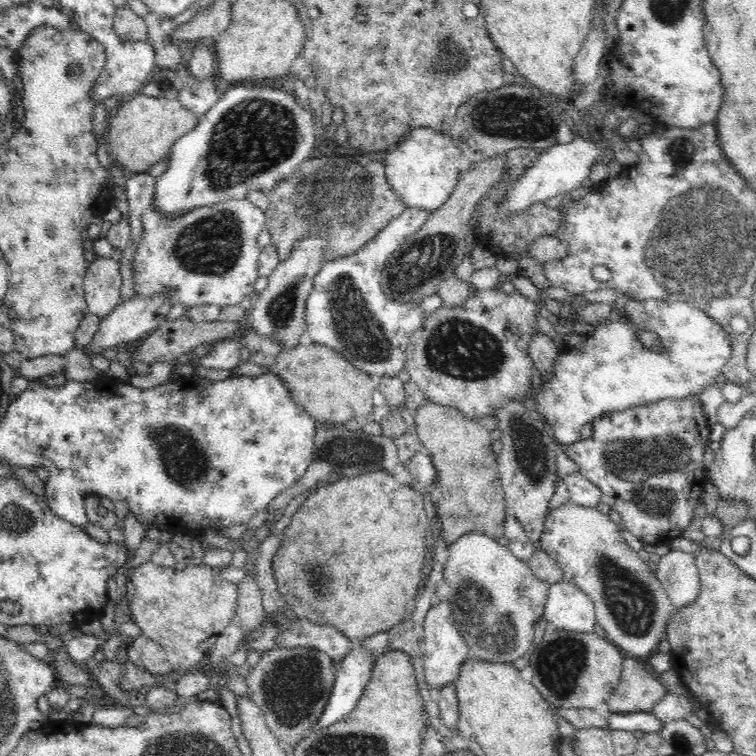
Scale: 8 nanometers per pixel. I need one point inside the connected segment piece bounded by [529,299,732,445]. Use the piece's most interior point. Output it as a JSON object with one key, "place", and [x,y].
{"place":[612,370]}

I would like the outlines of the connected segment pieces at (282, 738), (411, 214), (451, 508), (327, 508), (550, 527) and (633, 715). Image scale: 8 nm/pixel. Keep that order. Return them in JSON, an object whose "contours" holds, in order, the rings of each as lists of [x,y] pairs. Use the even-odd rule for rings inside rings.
{"contours":[[[[279,646],[266,650],[258,666],[246,676],[247,696],[261,710],[268,728],[286,751],[312,734],[318,724],[335,682],[337,670],[332,661],[329,654],[316,648]]],[[[405,208],[400,216],[394,217],[386,228],[361,249],[326,261],[322,265],[320,272],[316,274],[314,289],[306,300],[305,308],[305,332],[309,334],[313,343],[333,348],[356,368],[376,379],[382,376],[397,377],[405,370],[406,350],[412,334],[423,325],[428,314],[424,313],[424,309],[416,301],[402,303],[386,297],[386,293],[382,291],[382,270],[386,268],[386,260],[390,258],[390,254],[396,252],[408,236],[414,236],[418,230],[422,230],[428,215],[429,213],[421,208]]],[[[420,398],[420,406],[416,410],[414,420],[416,434],[423,444],[425,452],[428,452],[436,467],[438,480],[435,485],[442,490],[442,499],[435,506],[437,520],[442,522],[442,538],[444,545],[452,545],[460,536],[468,532],[481,532],[493,540],[499,541],[505,536],[504,524],[507,512],[505,493],[499,480],[497,456],[492,451],[492,431],[495,424],[484,417],[478,419],[466,418],[457,408],[442,406],[430,401],[428,398]]],[[[383,470],[376,472],[366,472],[356,477],[335,477],[331,481],[327,481],[314,488],[314,491],[309,494],[309,498],[300,506],[298,511],[292,516],[292,523],[282,532],[281,546],[273,558],[272,571],[276,577],[276,585],[278,591],[282,594],[284,602],[292,611],[294,617],[306,619],[310,623],[318,625],[334,626],[346,638],[349,638],[353,643],[363,641],[368,636],[374,636],[378,632],[383,632],[392,629],[396,624],[403,620],[406,604],[414,599],[422,580],[422,568],[424,568],[424,560],[426,560],[426,528],[428,528],[428,516],[424,512],[423,495],[420,492],[415,492],[412,487],[407,484],[398,484],[393,475]]],[[[567,503],[551,510],[547,515],[540,547],[558,562],[563,572],[563,580],[574,583],[592,599],[596,621],[606,631],[608,641],[632,656],[649,656],[657,652],[659,642],[665,637],[666,626],[678,609],[666,594],[657,573],[622,538],[621,525],[614,516],[603,514],[596,507],[586,508]]],[[[602,709],[608,718],[610,730],[630,731],[642,730],[643,732],[661,732],[662,721],[651,712],[609,712]]]]}

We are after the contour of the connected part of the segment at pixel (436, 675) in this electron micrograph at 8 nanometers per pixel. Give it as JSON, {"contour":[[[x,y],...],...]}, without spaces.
{"contour":[[[442,600],[438,606],[430,607],[424,625],[422,646],[422,660],[424,661],[425,681],[429,688],[444,688],[448,684],[455,684],[460,676],[462,662],[468,660],[468,645],[458,631],[455,616],[448,600]]]}

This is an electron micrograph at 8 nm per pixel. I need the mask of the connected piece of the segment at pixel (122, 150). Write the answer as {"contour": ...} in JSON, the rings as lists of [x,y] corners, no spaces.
{"contour":[[[137,92],[132,99],[120,102],[109,116],[106,124],[106,143],[109,154],[118,160],[126,170],[140,173],[169,156],[172,146],[187,133],[190,133],[200,117],[188,110],[176,99],[146,96]]]}

